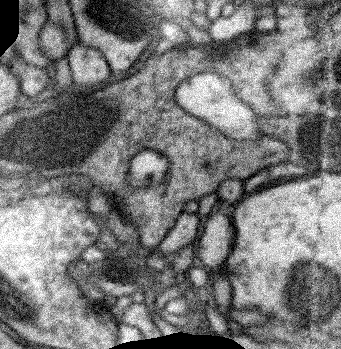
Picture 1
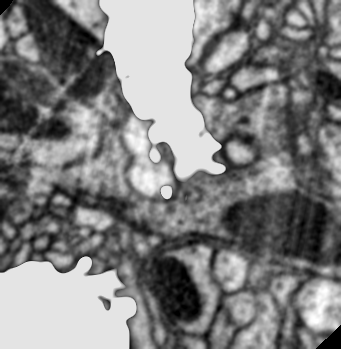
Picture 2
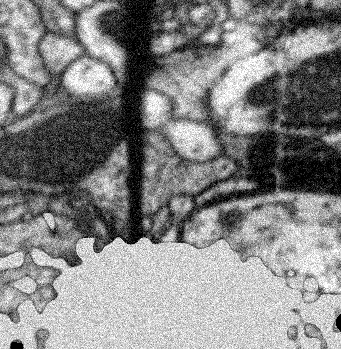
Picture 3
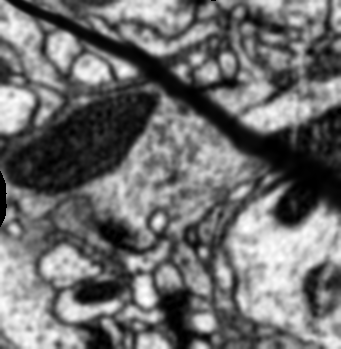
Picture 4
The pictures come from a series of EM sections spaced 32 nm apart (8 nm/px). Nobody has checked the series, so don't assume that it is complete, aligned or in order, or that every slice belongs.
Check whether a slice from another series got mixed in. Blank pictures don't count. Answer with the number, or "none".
none

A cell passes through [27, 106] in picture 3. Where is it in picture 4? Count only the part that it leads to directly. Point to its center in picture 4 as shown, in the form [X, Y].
[51, 102]

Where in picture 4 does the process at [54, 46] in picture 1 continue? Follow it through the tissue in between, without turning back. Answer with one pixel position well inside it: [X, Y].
[63, 43]

